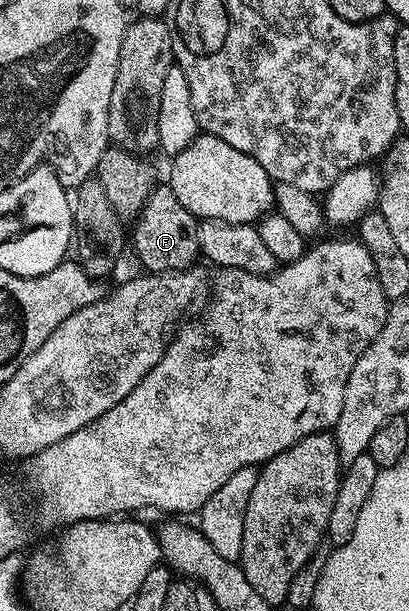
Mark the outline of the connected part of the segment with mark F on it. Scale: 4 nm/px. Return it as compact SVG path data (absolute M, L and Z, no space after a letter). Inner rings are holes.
M159 183L148 194L148 202L144 202L142 213L133 221L132 246L143 264L145 271L150 274L164 272L182 272L186 268L195 267L199 259L198 226L199 219L188 210L184 210L180 198L176 198L176 190L170 188L169 183Z

